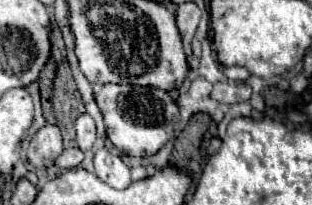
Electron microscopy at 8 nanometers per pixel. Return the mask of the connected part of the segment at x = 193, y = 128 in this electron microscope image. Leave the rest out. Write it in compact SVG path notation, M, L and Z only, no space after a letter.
M195 114L191 118L191 122L177 136L171 156L169 156L169 162L167 162L171 166L187 170L187 174L193 178L193 182L199 180L199 174L203 170L199 146L201 146L201 136L207 130L205 124L209 124L209 122L211 122L211 118L207 114Z

